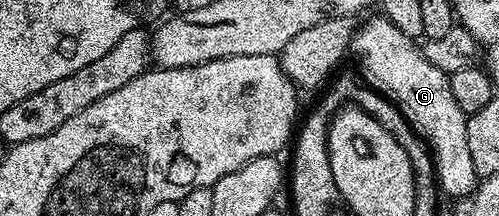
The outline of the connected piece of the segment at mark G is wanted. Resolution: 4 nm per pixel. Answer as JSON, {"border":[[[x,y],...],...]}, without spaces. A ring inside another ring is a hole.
{"border":[[[377,16],[377,18],[365,17],[364,23],[355,27],[352,35],[351,53],[360,57],[364,70],[377,82],[379,89],[392,100],[397,108],[404,114],[406,120],[417,134],[427,143],[432,152],[432,164],[436,168],[436,181],[439,189],[449,194],[452,200],[469,197],[477,189],[478,179],[474,172],[474,163],[470,157],[470,148],[466,141],[466,124],[468,115],[458,108],[454,95],[450,92],[450,80],[445,71],[440,71],[422,51],[416,47],[417,43],[402,28],[398,28],[389,18]]]}

